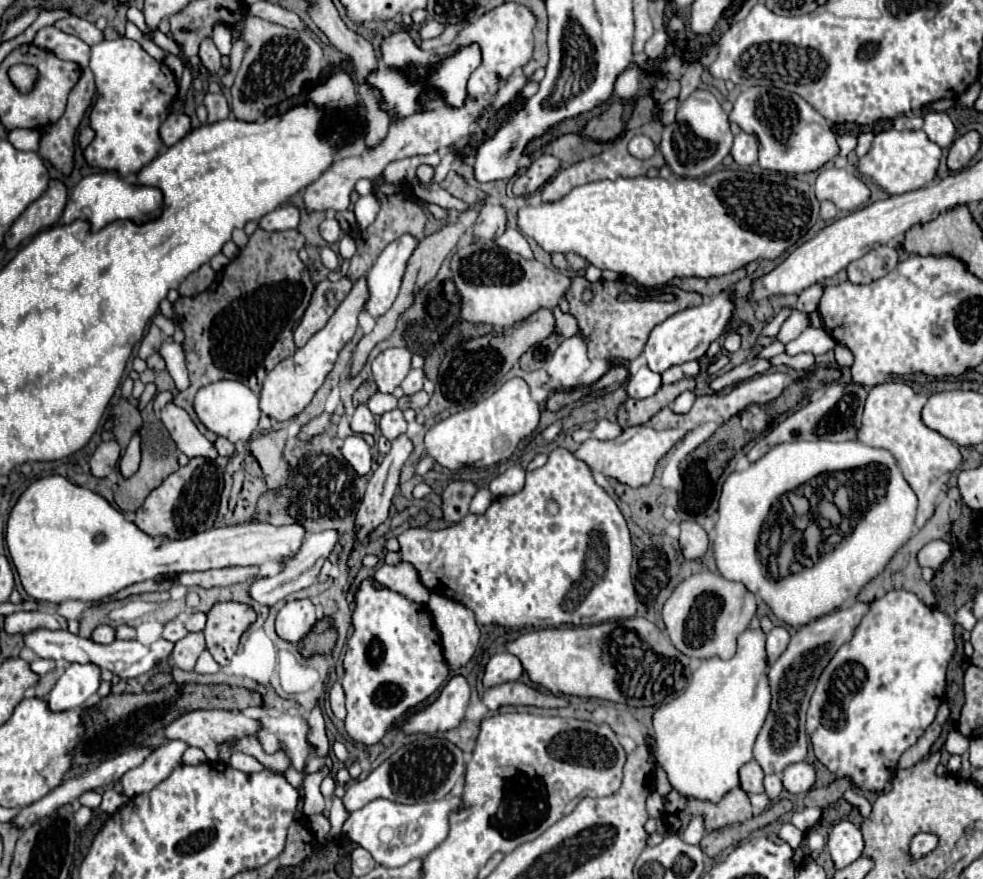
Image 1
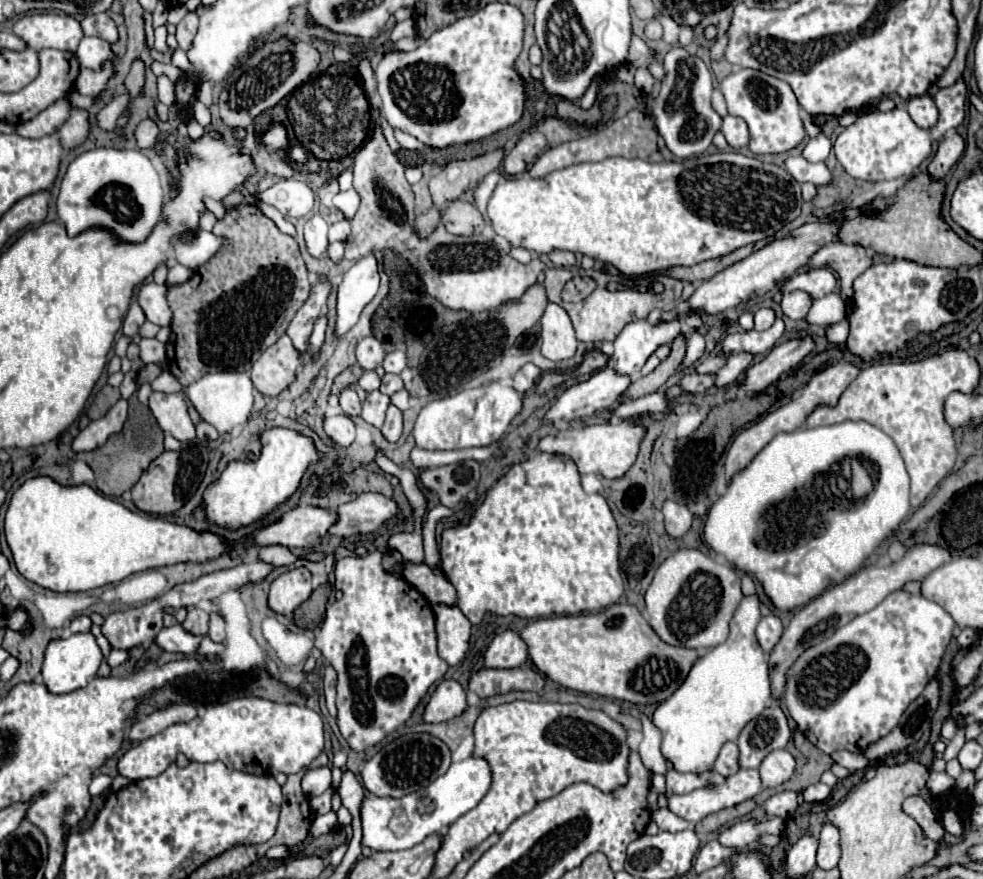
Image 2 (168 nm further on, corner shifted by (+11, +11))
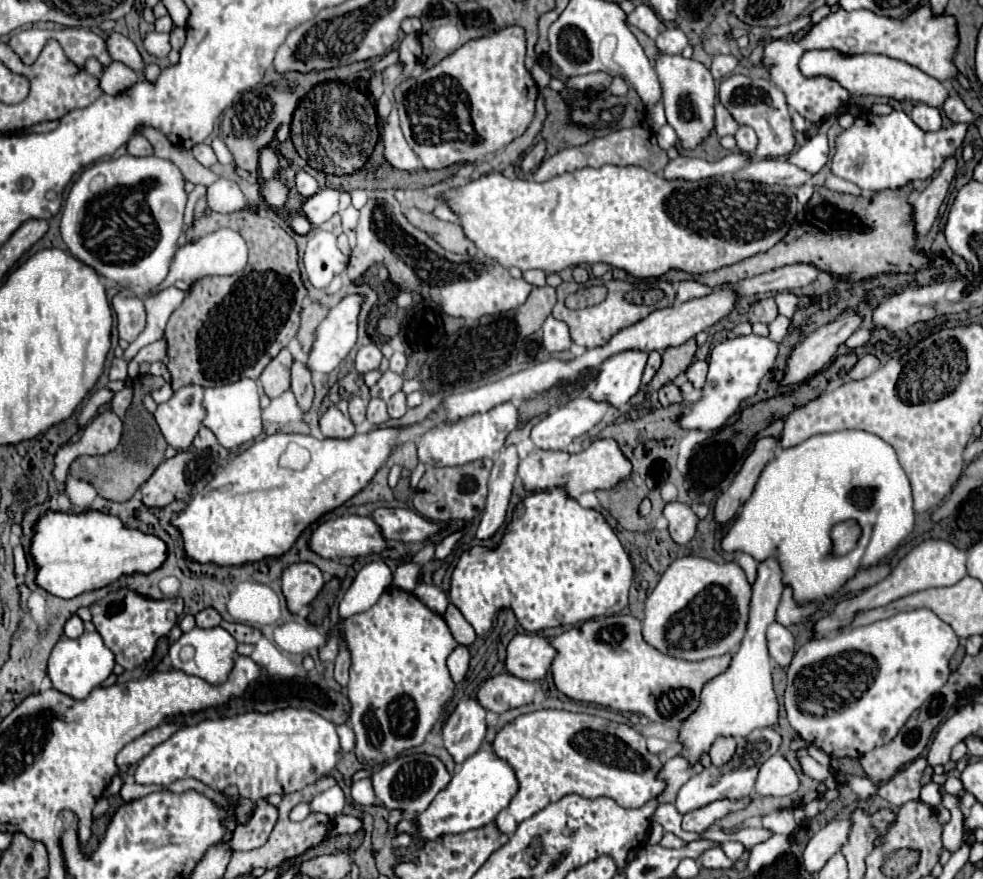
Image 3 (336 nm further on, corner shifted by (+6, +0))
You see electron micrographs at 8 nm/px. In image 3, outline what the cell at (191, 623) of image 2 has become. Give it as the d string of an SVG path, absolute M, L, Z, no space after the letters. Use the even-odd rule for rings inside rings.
M212 607L202 609L200 613L196 613L196 625L198 625L198 627L202 627L202 629L216 627L216 625L220 625L220 621L222 621L220 613L218 613L216 609L212 609Z

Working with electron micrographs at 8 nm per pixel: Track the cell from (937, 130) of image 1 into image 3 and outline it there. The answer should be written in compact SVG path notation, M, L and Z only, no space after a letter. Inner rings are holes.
M924 103L914 105L910 117L912 117L912 121L914 121L922 131L938 131L938 129L942 127L940 109L928 107L928 105L924 105Z

